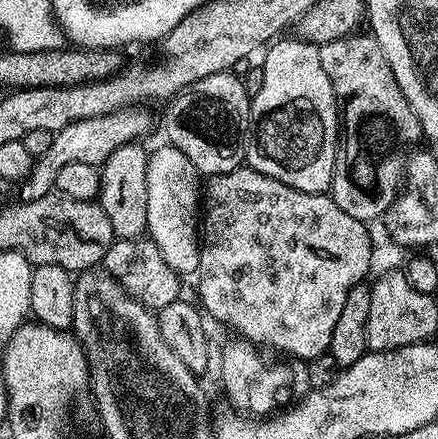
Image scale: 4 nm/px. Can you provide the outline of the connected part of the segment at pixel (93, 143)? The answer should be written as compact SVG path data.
M124 107L113 112L91 119L81 119L69 123L61 132L55 134L53 143L49 143L49 151L37 158L31 175L18 186L18 195L24 201L41 199L52 192L61 167L69 167L69 163L89 163L96 167L113 155L122 145L138 142L151 129L151 113L147 107Z

